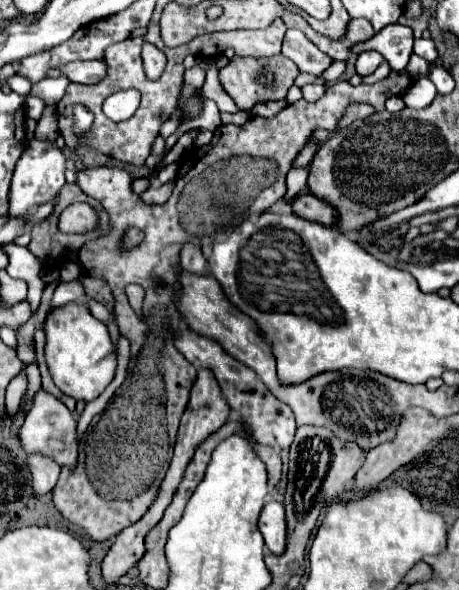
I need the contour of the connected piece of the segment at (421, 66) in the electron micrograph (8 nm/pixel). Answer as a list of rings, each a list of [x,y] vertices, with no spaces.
[[[412,53],[406,70],[411,74],[414,79],[418,80],[428,75],[428,67],[428,61],[416,55],[415,53]]]

